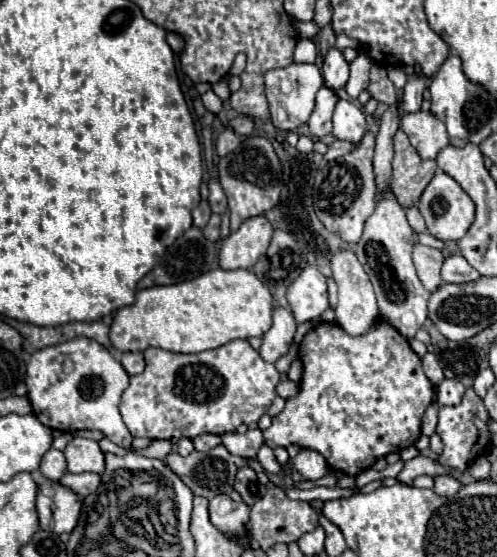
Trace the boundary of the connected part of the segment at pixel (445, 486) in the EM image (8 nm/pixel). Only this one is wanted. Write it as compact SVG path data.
M435 476L433 480L435 480L433 492L439 496L453 496L461 488L461 484L453 476Z

